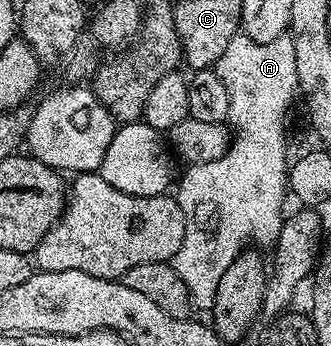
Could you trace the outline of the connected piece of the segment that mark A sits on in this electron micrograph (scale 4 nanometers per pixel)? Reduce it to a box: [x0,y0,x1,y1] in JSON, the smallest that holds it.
[172,34,299,308]

